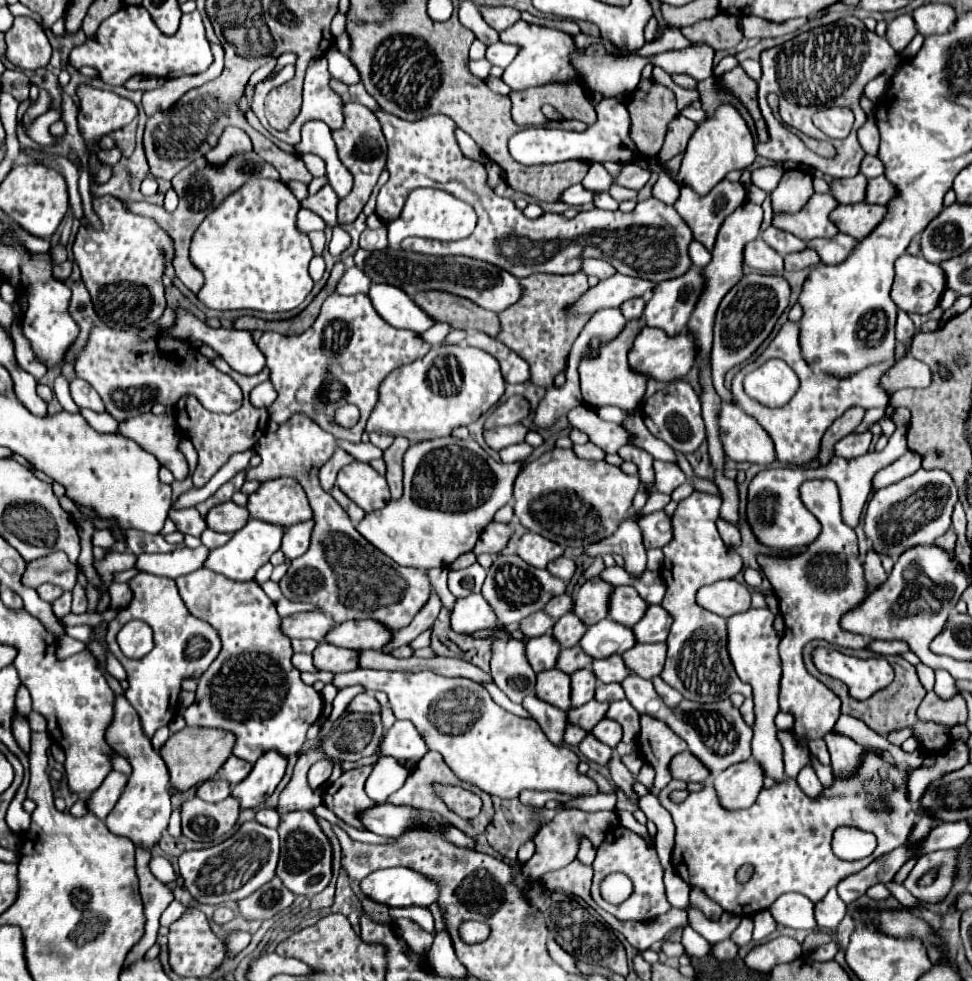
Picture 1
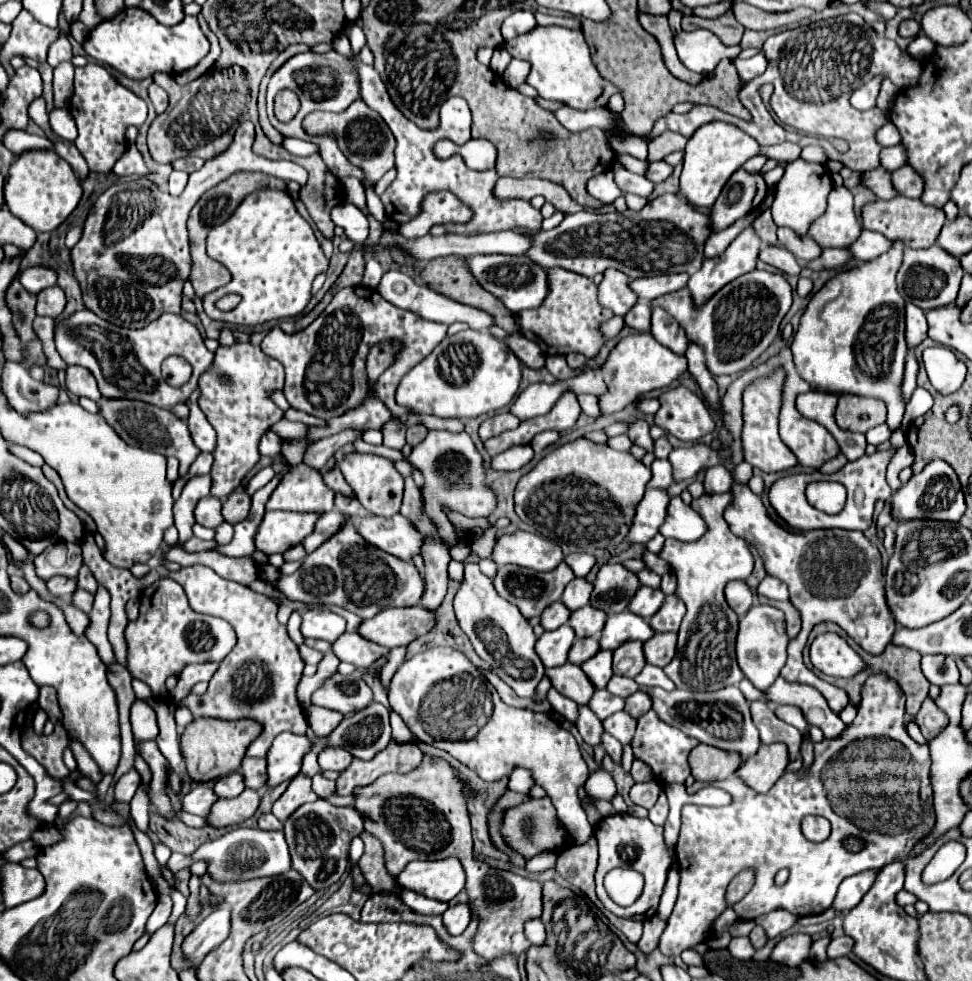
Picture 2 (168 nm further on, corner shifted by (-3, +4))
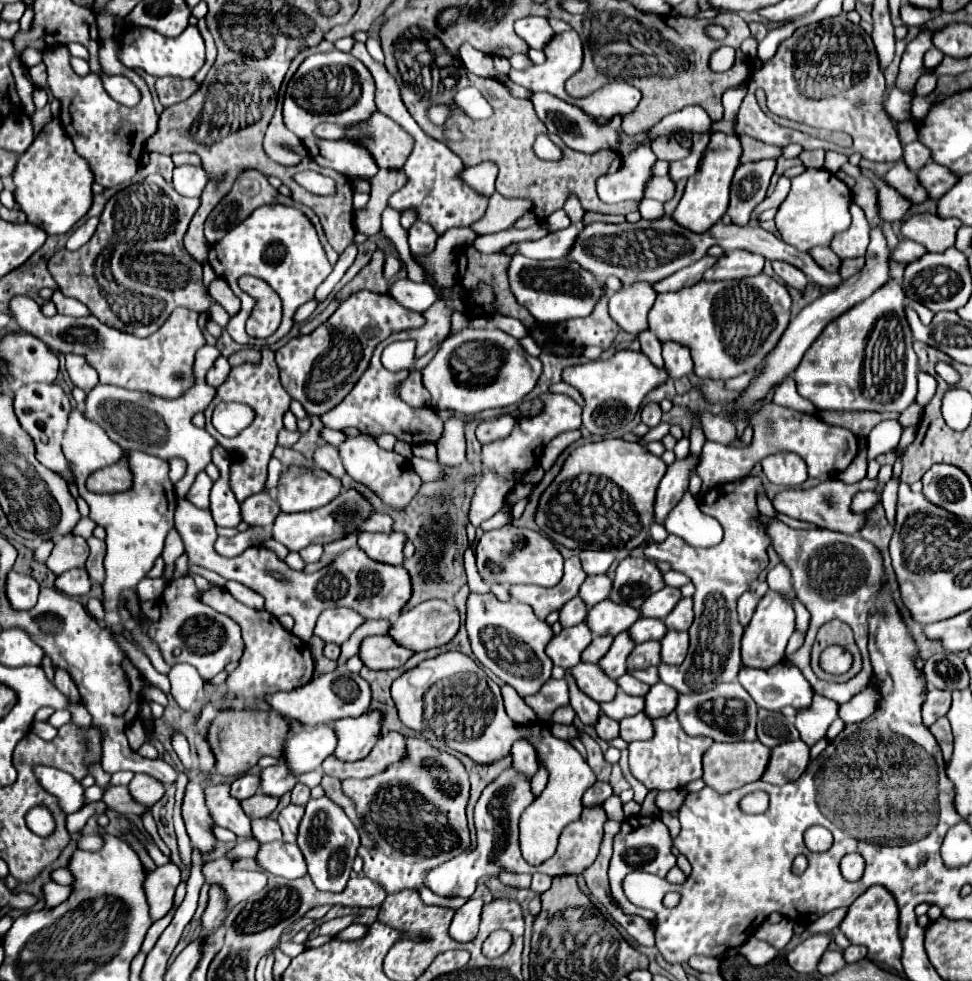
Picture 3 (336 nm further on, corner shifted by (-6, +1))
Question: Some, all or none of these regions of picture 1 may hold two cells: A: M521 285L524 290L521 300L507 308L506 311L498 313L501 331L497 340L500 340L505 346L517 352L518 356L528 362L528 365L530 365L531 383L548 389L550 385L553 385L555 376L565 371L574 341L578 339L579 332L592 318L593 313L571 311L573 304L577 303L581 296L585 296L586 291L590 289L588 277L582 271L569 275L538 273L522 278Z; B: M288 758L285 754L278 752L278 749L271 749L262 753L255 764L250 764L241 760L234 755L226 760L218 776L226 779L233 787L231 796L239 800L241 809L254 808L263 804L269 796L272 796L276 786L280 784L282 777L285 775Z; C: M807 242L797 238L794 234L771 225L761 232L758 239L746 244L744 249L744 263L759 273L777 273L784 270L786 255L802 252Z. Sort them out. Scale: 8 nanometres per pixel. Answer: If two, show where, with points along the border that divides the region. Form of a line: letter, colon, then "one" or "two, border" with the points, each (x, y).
A: one
B: two, border (253, 764), (249, 774), (233, 787)
C: two, border (760, 235), (773, 249), (783, 256)

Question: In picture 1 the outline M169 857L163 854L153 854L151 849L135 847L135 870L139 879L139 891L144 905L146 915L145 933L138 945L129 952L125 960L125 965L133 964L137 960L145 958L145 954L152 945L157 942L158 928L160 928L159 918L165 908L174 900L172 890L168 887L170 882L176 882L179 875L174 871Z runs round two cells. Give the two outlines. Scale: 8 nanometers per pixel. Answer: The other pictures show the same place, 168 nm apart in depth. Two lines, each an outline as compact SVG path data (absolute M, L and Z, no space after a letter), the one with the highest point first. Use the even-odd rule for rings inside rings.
M135 847L135 870L139 879L139 891L141 892L147 920L144 937L129 952L125 965L133 964L137 960L145 958L148 949L157 942L160 915L174 900L173 892L168 885L160 882L150 871L149 862L153 855L151 849Z
M154 854L149 862L150 871L153 876L166 885L170 884L170 882L176 882L179 878L170 862L169 857L163 854Z

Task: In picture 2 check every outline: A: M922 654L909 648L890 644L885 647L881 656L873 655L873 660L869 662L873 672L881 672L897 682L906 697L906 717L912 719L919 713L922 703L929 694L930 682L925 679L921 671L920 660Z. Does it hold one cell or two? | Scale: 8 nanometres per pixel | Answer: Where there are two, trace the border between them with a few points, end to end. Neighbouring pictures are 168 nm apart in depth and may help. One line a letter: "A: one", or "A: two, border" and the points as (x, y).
A: one

